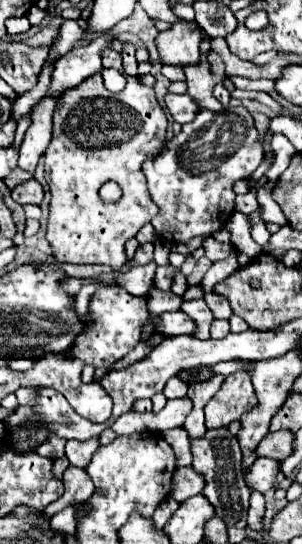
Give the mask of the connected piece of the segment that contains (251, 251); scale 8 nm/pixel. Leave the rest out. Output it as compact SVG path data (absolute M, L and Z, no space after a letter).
M233 212L229 222L225 224L225 228L229 230L231 234L231 244L245 256L253 259L262 252L261 246L256 244L251 237L251 222L245 214L241 212Z

